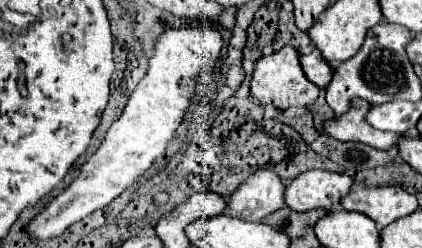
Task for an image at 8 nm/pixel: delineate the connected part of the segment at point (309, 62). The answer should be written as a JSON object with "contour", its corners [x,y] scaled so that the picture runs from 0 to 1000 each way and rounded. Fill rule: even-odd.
{"contour":[[[742,198],[732,222],[713,222],[713,270],[727,319],[761,359],[775,351],[775,335],[784,327],[789,270],[765,238],[765,222],[756,222],[756,198]]]}

